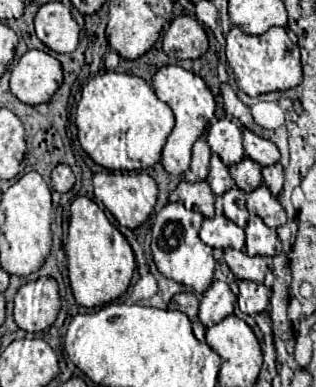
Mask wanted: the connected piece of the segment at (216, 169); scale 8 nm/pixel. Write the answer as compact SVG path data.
M214 153L212 161L210 161L210 175L208 175L208 185L212 187L212 191L216 195L224 195L228 189L234 187L234 181L228 173L228 167L220 161L220 157Z

